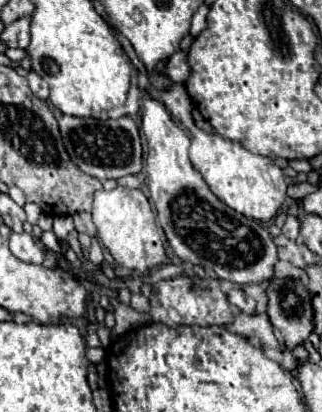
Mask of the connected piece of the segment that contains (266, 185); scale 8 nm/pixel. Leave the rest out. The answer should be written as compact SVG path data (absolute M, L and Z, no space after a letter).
M173 85L171 91L161 93L161 99L163 99L165 107L169 107L169 111L191 133L189 157L191 157L193 165L197 167L197 171L201 171L203 179L209 183L211 191L237 213L263 221L263 223L271 221L277 215L283 201L287 199L287 177L285 177L283 169L279 165L275 165L271 159L243 149L239 143L221 139L221 135L217 135L217 133L201 131L191 117L193 103L183 85Z

